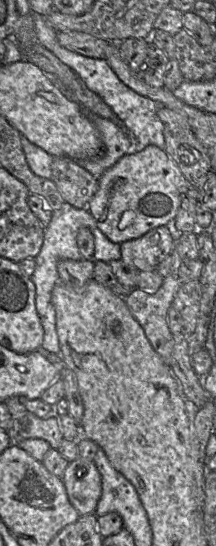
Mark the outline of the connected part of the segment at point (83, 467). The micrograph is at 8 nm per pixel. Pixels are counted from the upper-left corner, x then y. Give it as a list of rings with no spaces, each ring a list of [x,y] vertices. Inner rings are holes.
[[[77,457],[69,462],[61,479],[80,516],[95,514],[102,495],[102,478],[95,462]]]

